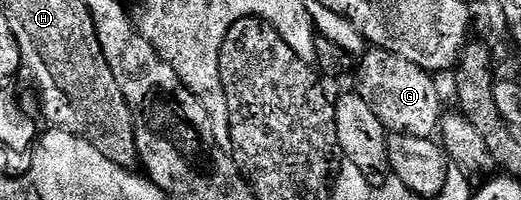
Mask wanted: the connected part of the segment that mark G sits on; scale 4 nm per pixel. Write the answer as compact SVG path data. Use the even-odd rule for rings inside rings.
M378 48L368 49L359 63L357 66L357 74L359 70L357 92L363 97L365 104L369 104L369 108L373 108L377 120L381 120L381 124L388 132L408 134L418 138L434 139L436 137L445 108L439 103L439 86L431 79L434 77L428 71L423 70L417 64L409 64L409 60L401 60L401 56L397 56L393 52Z

